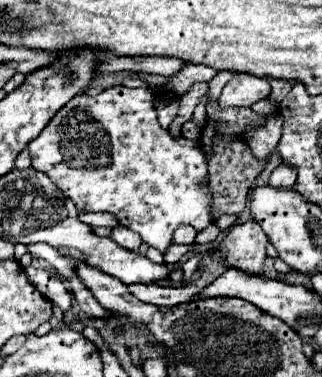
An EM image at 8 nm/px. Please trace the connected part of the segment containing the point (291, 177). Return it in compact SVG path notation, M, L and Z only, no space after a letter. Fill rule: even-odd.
M278 165L270 175L270 185L274 189L290 189L296 181L296 169L288 165Z

